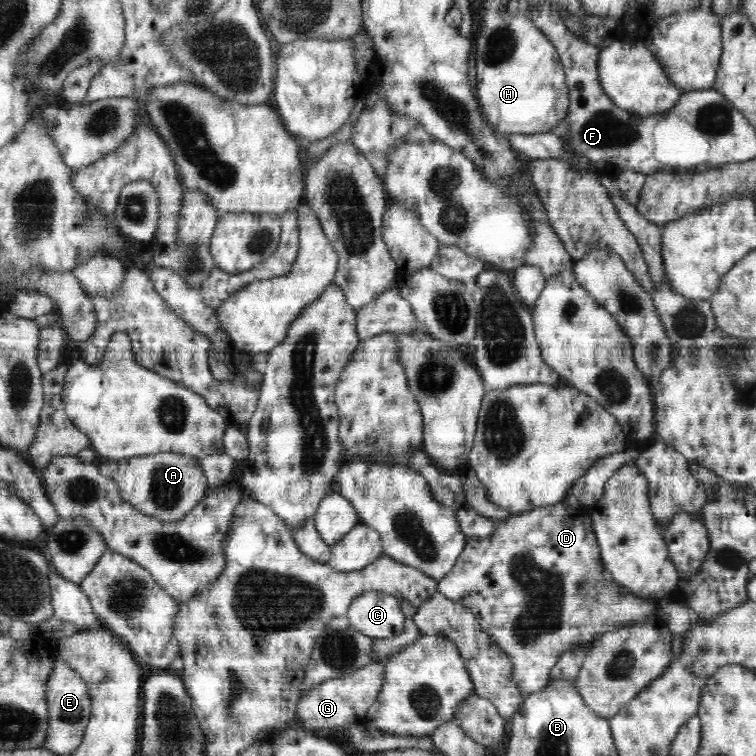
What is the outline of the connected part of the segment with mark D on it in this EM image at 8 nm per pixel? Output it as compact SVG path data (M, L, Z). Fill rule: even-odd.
M560 502L496 521L490 538L468 538L454 568L438 581L438 588L444 596L474 613L482 631L494 637L494 643L508 653L514 665L513 682L525 696L534 696L550 684L552 668L563 652L606 632L654 616L658 610L658 605L650 602L650 598L618 591L610 578L600 556L600 545L587 507Z

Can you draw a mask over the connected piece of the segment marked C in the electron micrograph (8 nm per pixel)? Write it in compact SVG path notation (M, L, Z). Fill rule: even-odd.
M378 591L364 592L347 608L350 624L366 636L387 640L402 634L406 617L398 597Z

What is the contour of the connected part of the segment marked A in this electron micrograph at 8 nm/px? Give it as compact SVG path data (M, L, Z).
M176 452L158 453L118 461L113 479L121 497L142 514L162 522L178 522L206 496L209 488L207 478L197 457Z

